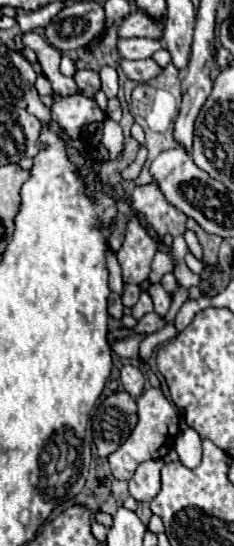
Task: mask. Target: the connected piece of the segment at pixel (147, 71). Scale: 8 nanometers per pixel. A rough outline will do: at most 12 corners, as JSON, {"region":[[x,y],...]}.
{"region":[[152,58],[122,60],[124,74],[148,82],[162,72]]}

